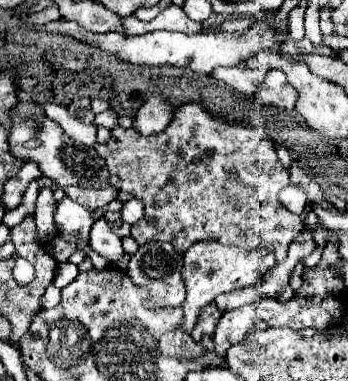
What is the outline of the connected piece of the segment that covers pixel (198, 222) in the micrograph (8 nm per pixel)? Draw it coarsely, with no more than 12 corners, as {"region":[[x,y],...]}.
{"region":[[200,104],[96,144],[132,238],[286,258],[304,218],[268,136]]}

